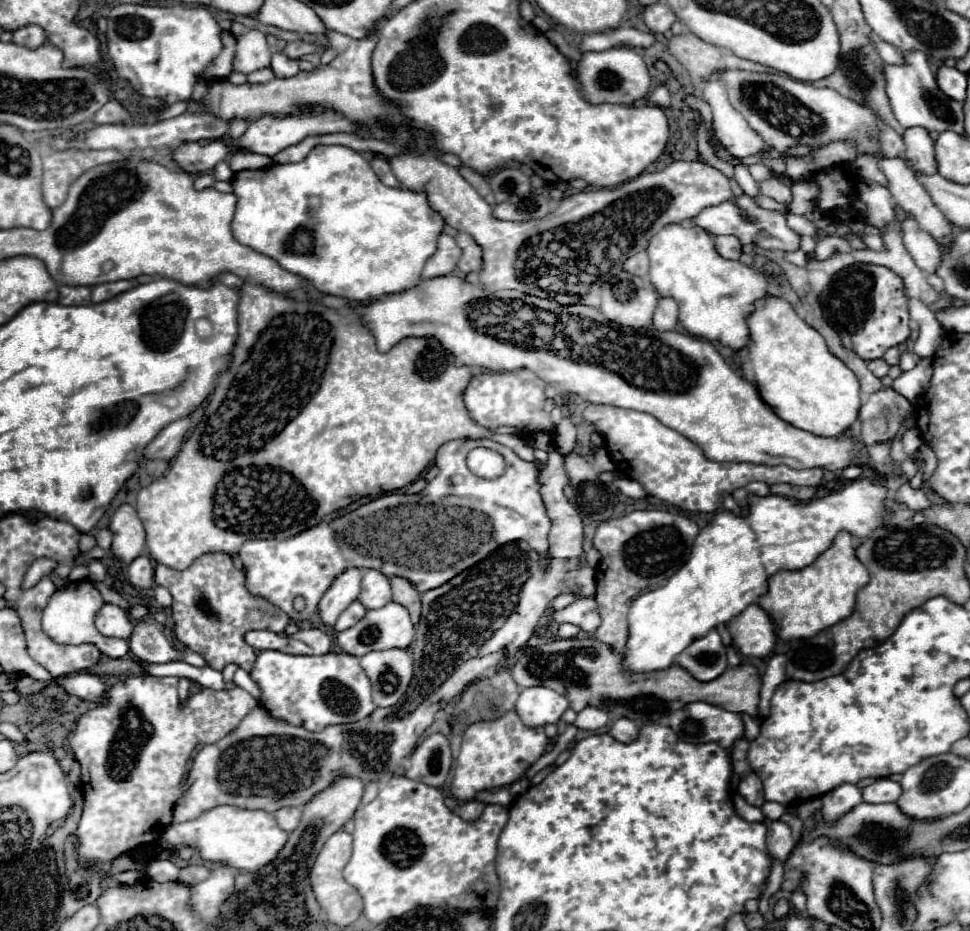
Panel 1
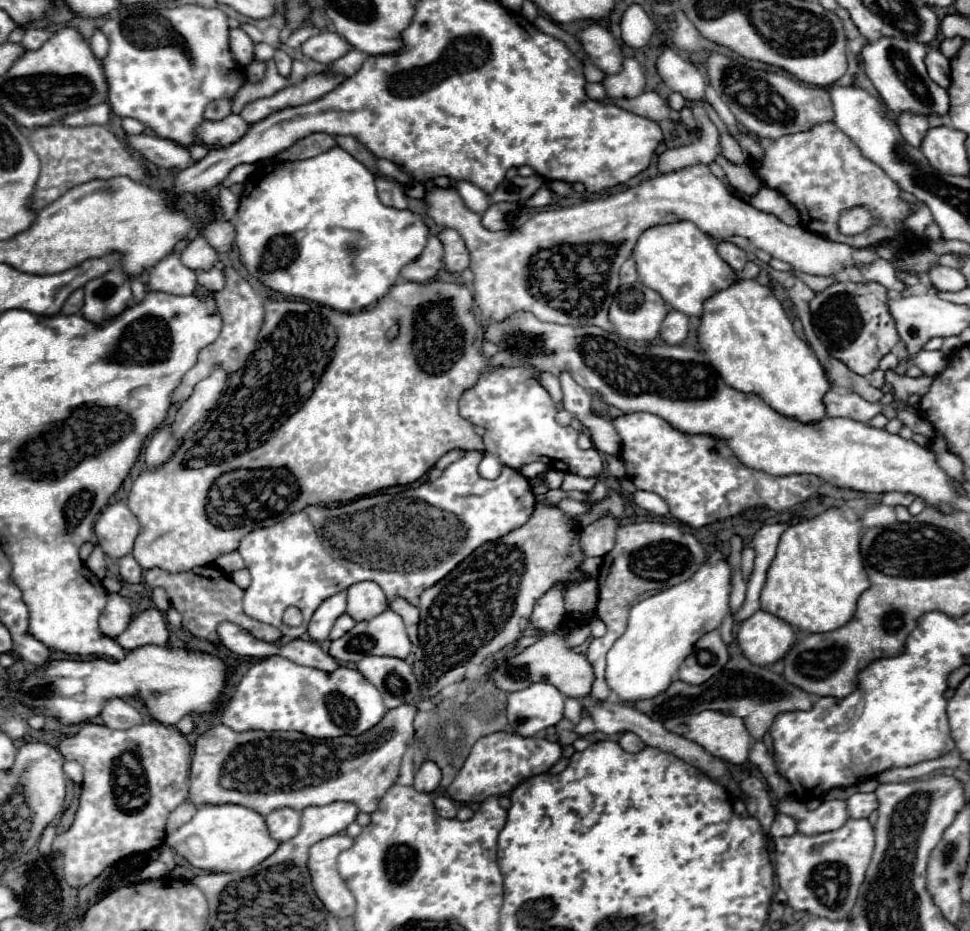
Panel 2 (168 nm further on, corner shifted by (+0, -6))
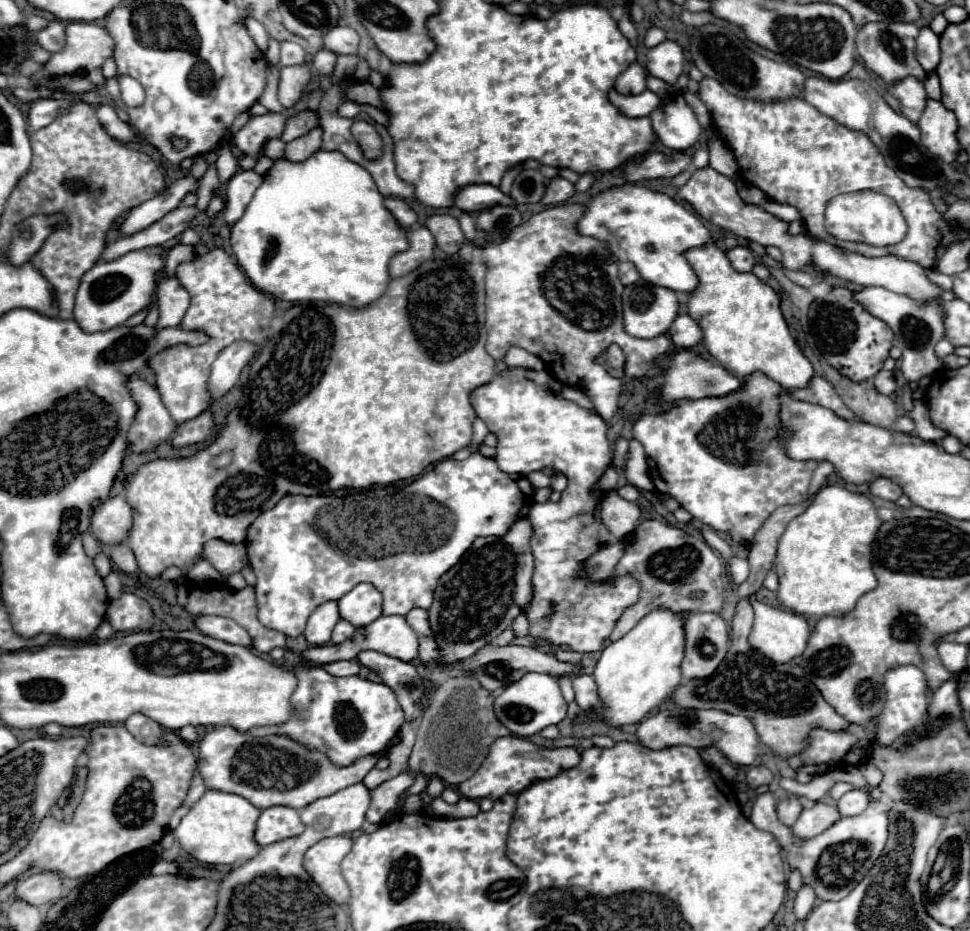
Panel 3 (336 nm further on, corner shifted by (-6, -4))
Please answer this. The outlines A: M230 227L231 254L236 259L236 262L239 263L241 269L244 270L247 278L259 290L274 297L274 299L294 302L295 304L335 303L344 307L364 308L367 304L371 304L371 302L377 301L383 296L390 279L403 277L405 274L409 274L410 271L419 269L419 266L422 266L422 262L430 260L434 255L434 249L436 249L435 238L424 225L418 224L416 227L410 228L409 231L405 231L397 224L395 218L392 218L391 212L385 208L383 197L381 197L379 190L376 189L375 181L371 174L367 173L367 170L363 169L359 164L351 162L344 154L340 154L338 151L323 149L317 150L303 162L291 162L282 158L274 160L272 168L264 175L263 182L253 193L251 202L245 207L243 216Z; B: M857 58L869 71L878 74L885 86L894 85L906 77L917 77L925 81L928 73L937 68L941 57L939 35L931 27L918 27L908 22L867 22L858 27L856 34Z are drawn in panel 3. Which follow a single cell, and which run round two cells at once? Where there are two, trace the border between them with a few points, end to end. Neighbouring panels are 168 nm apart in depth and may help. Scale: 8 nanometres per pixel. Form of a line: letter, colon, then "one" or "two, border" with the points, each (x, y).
A: two, border (406, 231), (405, 236), (408, 245), (389, 259), (387, 268), (390, 278)
B: two, border (920, 27), (918, 34), (914, 38), (914, 55), (917, 58), (918, 64), (927, 73)

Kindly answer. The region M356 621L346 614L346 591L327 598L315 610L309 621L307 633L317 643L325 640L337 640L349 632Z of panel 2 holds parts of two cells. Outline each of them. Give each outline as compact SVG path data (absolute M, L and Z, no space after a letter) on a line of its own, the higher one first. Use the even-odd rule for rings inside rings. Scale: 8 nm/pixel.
M346 591L327 598L315 610L307 629L310 639L320 644L328 640L333 625L342 614L346 614Z
M342 614L337 618L333 628L331 629L328 640L337 640L341 638L344 634L349 632L353 626L355 626L356 621L349 616L349 614Z

